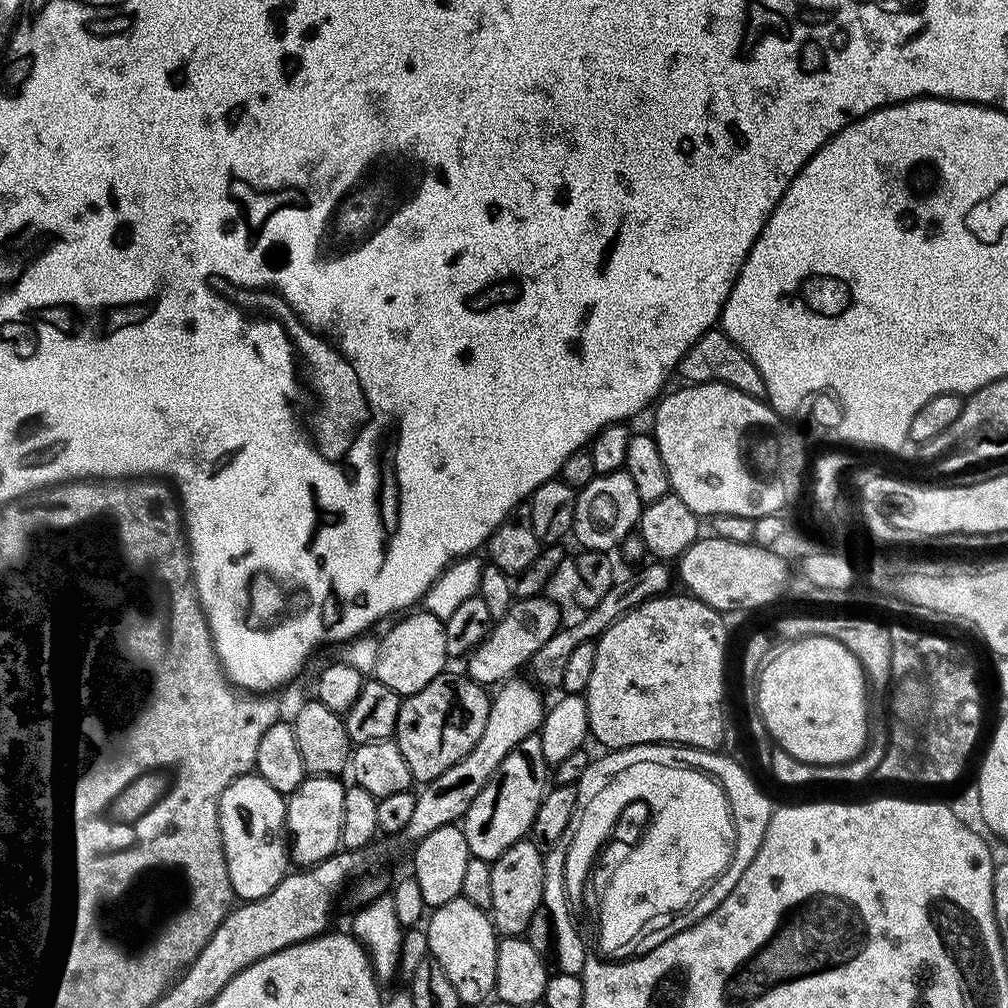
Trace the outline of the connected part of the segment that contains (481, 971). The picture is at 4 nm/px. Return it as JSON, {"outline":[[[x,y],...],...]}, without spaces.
{"outline":[[[465,898],[441,904],[433,912],[436,913],[433,916],[431,913],[426,920],[429,953],[435,963],[446,970],[456,993],[460,995],[461,1005],[482,1003],[496,990],[498,929],[491,915]]]}

